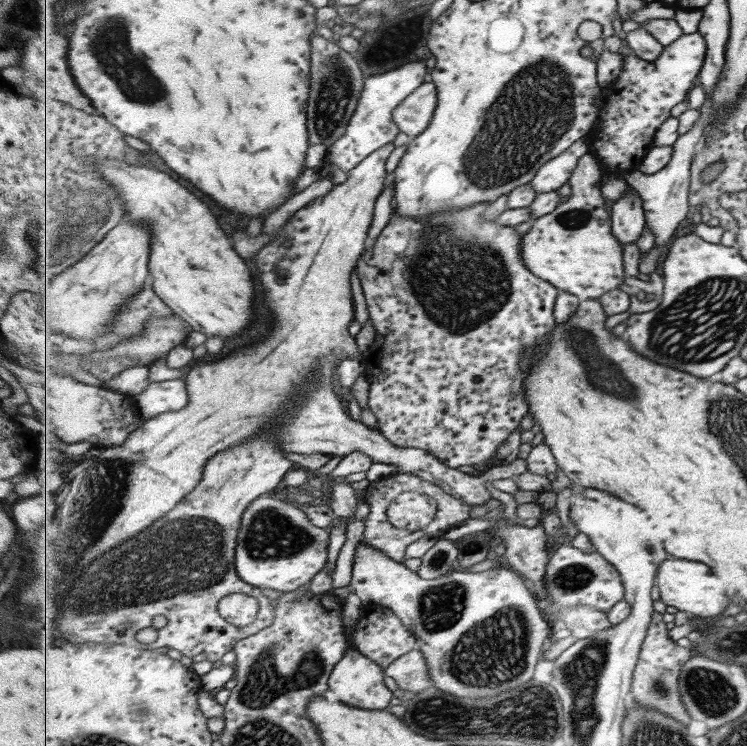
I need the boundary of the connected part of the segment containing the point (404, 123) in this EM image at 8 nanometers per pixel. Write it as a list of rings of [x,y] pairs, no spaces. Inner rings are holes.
[[[428,79],[426,84],[414,94],[408,96],[394,111],[394,120],[401,132],[412,139],[427,130],[438,108],[438,88],[433,80]]]

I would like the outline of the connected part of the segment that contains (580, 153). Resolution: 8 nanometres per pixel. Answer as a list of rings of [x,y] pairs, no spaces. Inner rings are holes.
[[[579,140],[563,154],[546,162],[535,175],[531,184],[538,194],[559,190],[571,180],[572,174],[580,166],[580,160],[590,152],[590,146],[585,140]]]

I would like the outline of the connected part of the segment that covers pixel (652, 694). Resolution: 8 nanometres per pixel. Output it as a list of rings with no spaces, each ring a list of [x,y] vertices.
[[[655,611],[653,620],[649,624],[649,630],[647,630],[647,636],[641,644],[638,666],[634,672],[635,684],[632,686],[635,704],[653,708],[653,710],[661,710],[667,716],[689,724],[691,716],[684,703],[680,679],[683,667],[694,654],[692,647],[679,646],[676,641],[669,638],[669,630],[667,630],[667,624],[663,622],[663,614]]]

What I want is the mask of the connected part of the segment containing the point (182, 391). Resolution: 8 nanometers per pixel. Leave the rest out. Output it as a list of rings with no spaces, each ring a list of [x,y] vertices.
[[[185,377],[154,382],[145,392],[134,397],[142,414],[151,419],[163,413],[177,412],[190,403]]]

